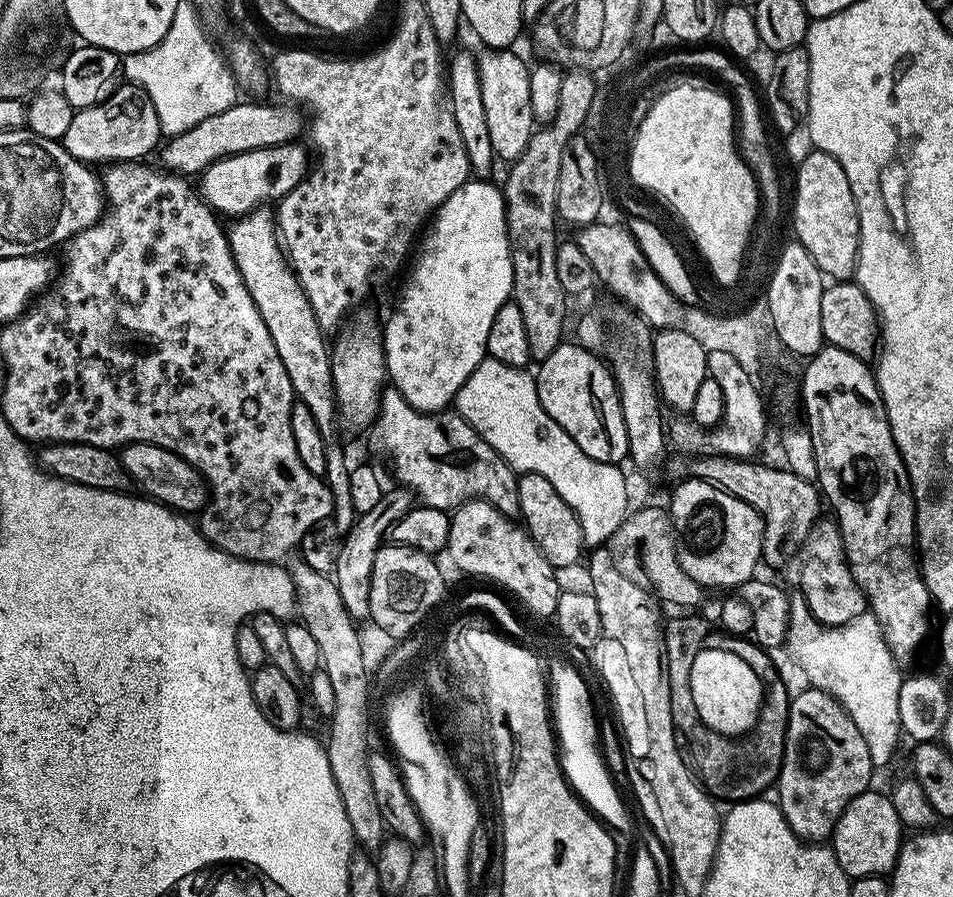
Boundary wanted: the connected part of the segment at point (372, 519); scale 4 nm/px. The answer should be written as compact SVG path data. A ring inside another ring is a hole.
M396 490L385 499L382 507L377 512L365 512L359 517L358 523L353 527L346 543L343 545L340 559L336 561L334 579L342 594L342 602L346 602L346 610L357 622L367 621L370 610L370 586L372 585L372 571L376 569L376 561L382 552L386 533L399 523L401 519L414 507L413 493L407 490Z

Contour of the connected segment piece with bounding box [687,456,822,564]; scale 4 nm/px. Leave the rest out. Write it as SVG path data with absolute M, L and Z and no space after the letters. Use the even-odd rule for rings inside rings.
M697 456L687 461L689 477L704 480L722 488L734 498L750 505L764 521L763 559L780 564L805 547L812 527L821 519L822 496L811 479L803 480L796 470L776 470L755 459L736 459L728 456Z

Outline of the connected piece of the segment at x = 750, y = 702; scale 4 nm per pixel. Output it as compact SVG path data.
M701 647L693 655L690 694L702 722L706 722L710 730L733 738L743 737L757 727L766 700L766 689L751 664L738 658L738 654L730 654L730 650L706 647Z

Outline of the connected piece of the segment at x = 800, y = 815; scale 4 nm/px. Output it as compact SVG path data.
M815 686L795 693L790 702L784 757L778 777L778 803L790 830L805 842L827 841L846 806L869 791L872 775L870 749L843 706Z

